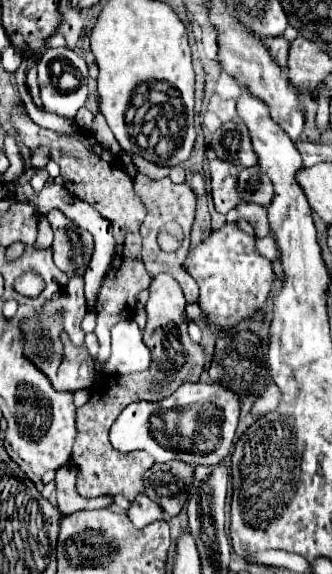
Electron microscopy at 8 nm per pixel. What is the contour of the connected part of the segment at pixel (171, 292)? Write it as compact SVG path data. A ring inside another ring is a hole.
M158 274L152 278L148 291L149 298L145 306L148 320L144 342L154 354L154 368L148 370L148 374L116 374L112 376L112 382L96 382L90 390L92 398L88 404L78 408L78 438L74 442L72 462L78 468L78 492L84 498L122 494L128 500L134 500L138 492L144 492L142 476L154 464L154 458L144 451L124 453L116 450L108 440L110 426L128 404L166 398L180 384L198 382L204 370L204 350L188 338L186 298L178 282L170 274Z

